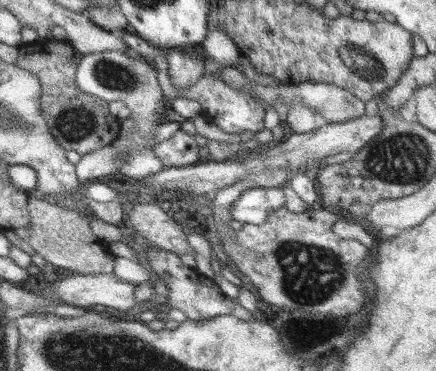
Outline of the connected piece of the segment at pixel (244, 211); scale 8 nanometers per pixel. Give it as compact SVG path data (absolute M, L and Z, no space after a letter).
M249 188L233 202L231 215L237 222L260 225L267 221L269 213L285 206L282 188Z

